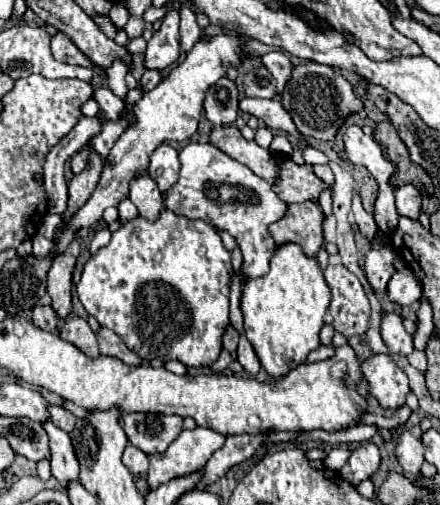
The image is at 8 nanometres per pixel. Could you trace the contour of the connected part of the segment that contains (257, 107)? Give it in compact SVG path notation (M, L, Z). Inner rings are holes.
M243 98L239 102L239 108L249 112L251 116L263 120L267 124L267 128L271 130L281 130L287 132L295 138L301 138L301 134L297 132L289 112L285 112L283 104L277 100L257 100L257 98Z

